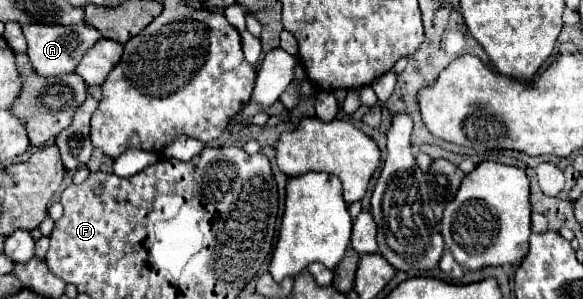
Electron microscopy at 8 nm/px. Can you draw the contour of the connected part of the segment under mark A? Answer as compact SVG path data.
M34 23L34 25L24 25L22 31L24 31L24 37L28 41L28 57L30 57L30 63L34 67L34 71L42 77L58 77L58 75L68 75L68 73L74 73L76 65L80 63L80 59L84 57L84 53L100 39L100 33L82 23L82 25L74 25L76 29L72 31L66 31L64 27L60 25L42 25L42 23Z

